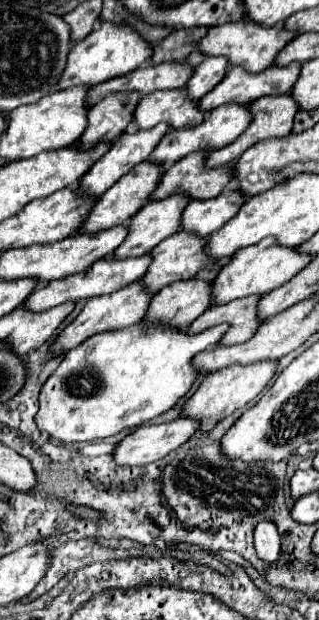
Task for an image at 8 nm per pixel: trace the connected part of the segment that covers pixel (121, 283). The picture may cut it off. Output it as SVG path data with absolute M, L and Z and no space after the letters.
M141 255L141 257L131 257L131 259L101 259L95 261L93 267L89 267L85 273L77 273L77 277L67 277L65 281L53 281L53 285L41 285L37 287L23 303L23 309L31 311L31 313L41 313L47 311L55 305L61 303L77 303L77 301L87 301L93 297L101 297L101 295L109 295L115 293L127 285L131 285L133 281L141 279L141 273L145 273L145 269L149 267L149 255Z

